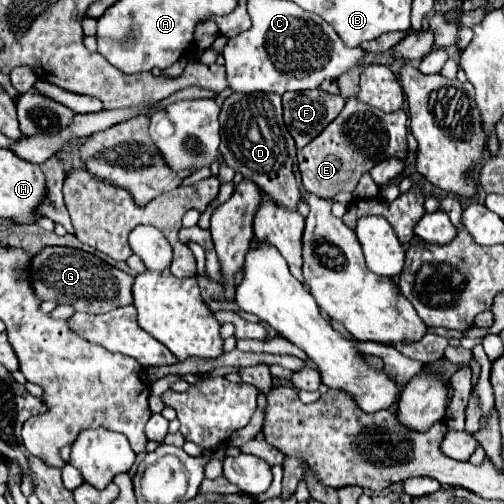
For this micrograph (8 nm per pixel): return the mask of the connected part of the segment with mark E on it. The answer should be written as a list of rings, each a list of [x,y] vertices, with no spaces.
[[[354,97],[346,99],[340,115],[314,141],[298,151],[298,167],[304,189],[320,197],[330,197],[336,191],[354,191],[358,179],[380,161],[388,157],[406,159],[406,121],[408,117],[402,109],[386,113]]]

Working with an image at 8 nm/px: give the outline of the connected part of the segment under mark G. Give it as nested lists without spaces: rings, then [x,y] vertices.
[[[44,247],[32,261],[32,279],[36,295],[46,301],[58,301],[60,305],[72,305],[84,313],[108,313],[116,307],[130,305],[134,277],[104,263],[100,257],[68,249],[68,247]]]

